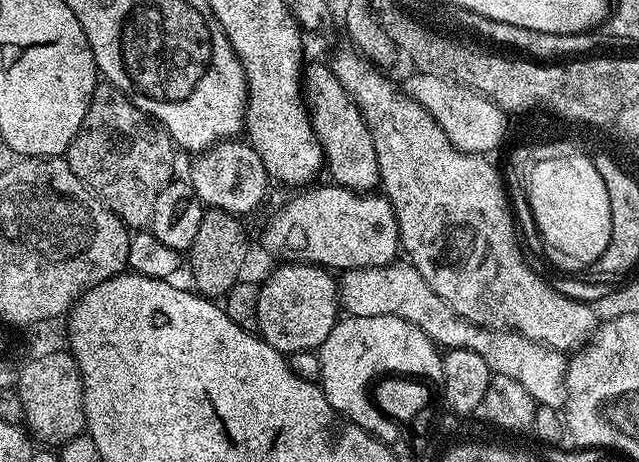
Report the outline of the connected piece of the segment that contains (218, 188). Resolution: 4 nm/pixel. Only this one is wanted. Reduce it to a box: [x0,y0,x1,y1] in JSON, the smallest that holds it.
[190,139,270,216]

